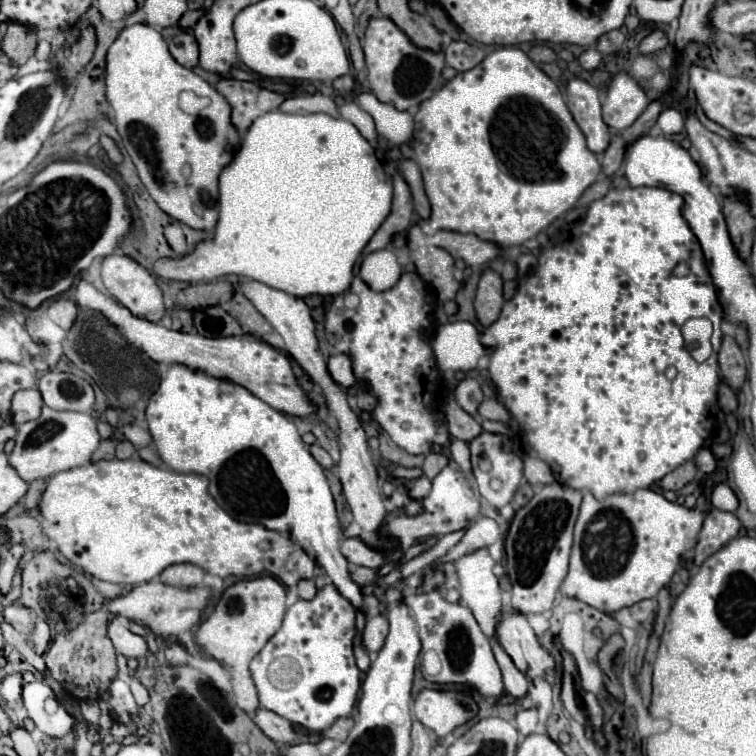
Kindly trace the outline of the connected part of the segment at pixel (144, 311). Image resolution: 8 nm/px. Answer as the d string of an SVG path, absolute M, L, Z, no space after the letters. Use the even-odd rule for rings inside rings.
M112 254L112 256L104 258L102 280L104 280L104 286L108 288L110 296L116 298L122 306L126 306L134 316L148 318L150 322L160 322L166 316L164 298L162 298L162 292L158 290L156 280L132 258L128 258L124 254ZM146 288L150 288L150 290L146 290Z

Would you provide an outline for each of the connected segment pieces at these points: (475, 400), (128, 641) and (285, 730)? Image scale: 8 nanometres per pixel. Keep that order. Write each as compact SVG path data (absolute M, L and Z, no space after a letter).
M474 378L462 380L462 382L456 386L454 396L456 396L456 402L458 402L468 414L476 416L478 406L480 406L480 402L482 402L482 390L480 390L478 380L474 380Z
M110 622L108 636L110 636L112 644L116 646L116 652L126 658L146 660L150 656L150 650L146 650L146 640L142 636L130 632L128 626L124 626L122 622Z
M258 708L256 714L254 714L254 722L256 722L258 728L260 728L270 740L274 740L276 744L294 746L294 744L300 744L300 742L302 742L302 738L294 732L292 724L290 724L286 718L278 716L278 714L270 712L270 710Z

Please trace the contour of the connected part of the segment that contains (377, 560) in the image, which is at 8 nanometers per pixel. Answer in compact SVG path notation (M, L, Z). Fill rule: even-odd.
M346 538L342 542L342 554L350 564L378 568L384 564L384 552L368 548L360 538Z

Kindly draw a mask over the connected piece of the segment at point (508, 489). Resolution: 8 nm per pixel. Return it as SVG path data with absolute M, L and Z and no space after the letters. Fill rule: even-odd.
M482 432L480 436L476 436L474 440L468 442L468 448L470 448L472 476L476 480L480 496L486 498L496 508L506 506L512 500L516 488L522 482L522 470L524 470L522 458L518 458L512 452L506 452L504 450L504 436L502 434L494 434L494 432Z

